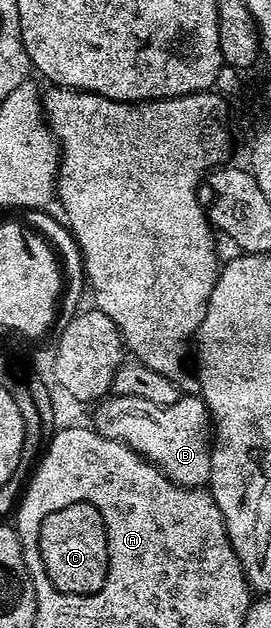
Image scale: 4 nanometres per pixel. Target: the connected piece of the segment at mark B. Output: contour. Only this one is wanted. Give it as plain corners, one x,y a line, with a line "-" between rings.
114,394
101,399
96,409
92,426
105,438
130,446
179,486
202,488
209,483
212,423
201,397
180,396
176,404
157,406
131,394

